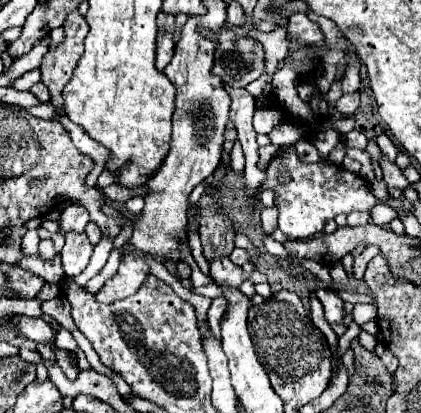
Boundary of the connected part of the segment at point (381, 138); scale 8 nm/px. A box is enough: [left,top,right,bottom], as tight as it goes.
[376,134,399,162]

